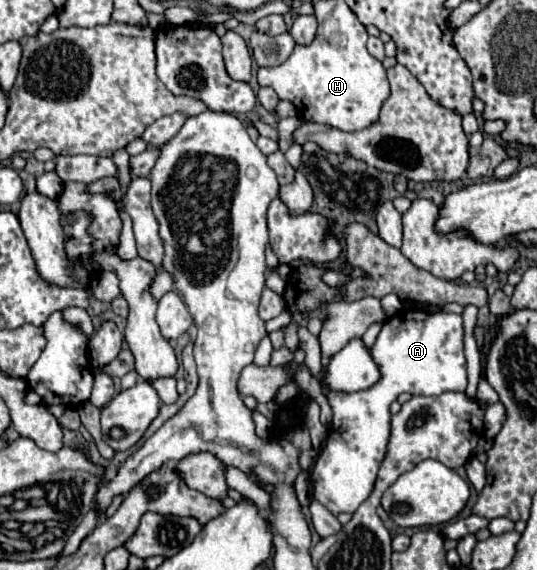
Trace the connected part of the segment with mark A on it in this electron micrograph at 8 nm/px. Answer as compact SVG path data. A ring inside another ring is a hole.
M425 310L397 312L383 324L377 342L373 344L373 358L379 364L383 378L373 388L363 392L327 394L333 408L333 422L329 426L327 446L317 456L317 464L311 472L311 484L313 498L319 500L331 514L353 514L373 492L377 470L385 458L391 434L389 406L399 394L409 392L413 396L437 396L449 390L465 392L467 362L463 338L465 328L461 314L431 314Z

